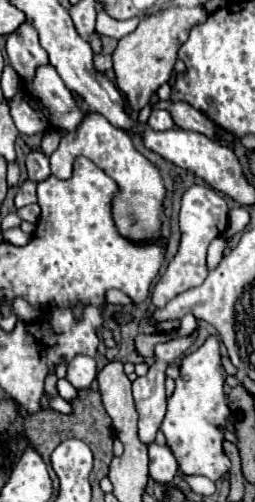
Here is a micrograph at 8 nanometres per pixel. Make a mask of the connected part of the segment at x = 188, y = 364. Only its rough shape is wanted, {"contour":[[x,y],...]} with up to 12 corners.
{"contour":[[220,339],[182,359],[160,429],[184,475],[216,481],[230,417]]}

